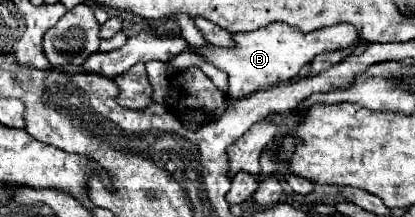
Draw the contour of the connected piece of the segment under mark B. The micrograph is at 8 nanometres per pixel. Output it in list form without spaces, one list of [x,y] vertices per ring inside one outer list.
[[[273,23],[251,33],[235,33],[233,39],[237,43],[237,47],[233,49],[221,49],[213,45],[199,49],[199,53],[205,55],[209,63],[213,63],[215,67],[223,69],[229,75],[229,97],[233,99],[241,99],[261,89],[287,83],[293,77],[297,77],[301,67],[309,65],[315,55],[323,51],[345,49],[355,41],[359,41],[357,31],[353,31],[353,27],[349,27],[347,23],[323,27],[311,33],[303,33],[301,29],[291,27],[287,23]]]

